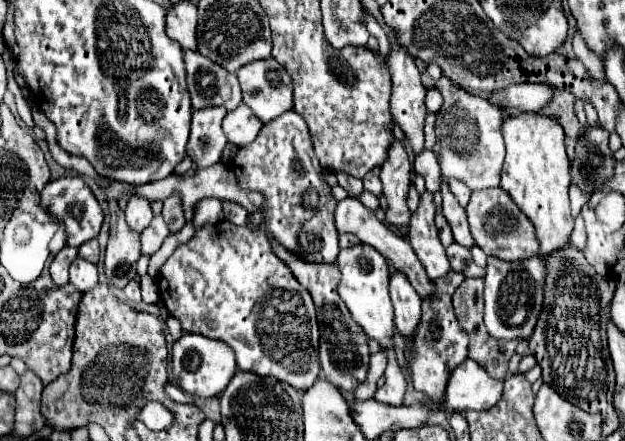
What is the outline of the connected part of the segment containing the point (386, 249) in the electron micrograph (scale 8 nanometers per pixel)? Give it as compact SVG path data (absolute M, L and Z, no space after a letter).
M346 197L342 201L338 201L336 205L336 211L334 211L334 217L336 217L336 227L340 233L354 233L362 243L368 243L372 245L392 267L396 269L404 269L404 273L408 273L408 279L412 281L412 287L418 291L420 297L424 295L430 295L434 289L432 289L432 281L428 279L426 275L426 269L422 267L422 263L418 261L412 245L408 243L408 239L400 239L396 237L392 231L388 231L374 215L374 211L366 209L360 199L354 199L354 197Z

